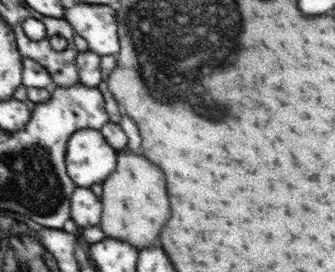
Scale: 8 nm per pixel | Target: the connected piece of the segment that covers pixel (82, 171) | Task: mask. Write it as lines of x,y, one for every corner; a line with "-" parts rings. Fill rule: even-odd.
82,129
69,142
68,170
78,186
102,184
116,173
120,154
99,129

